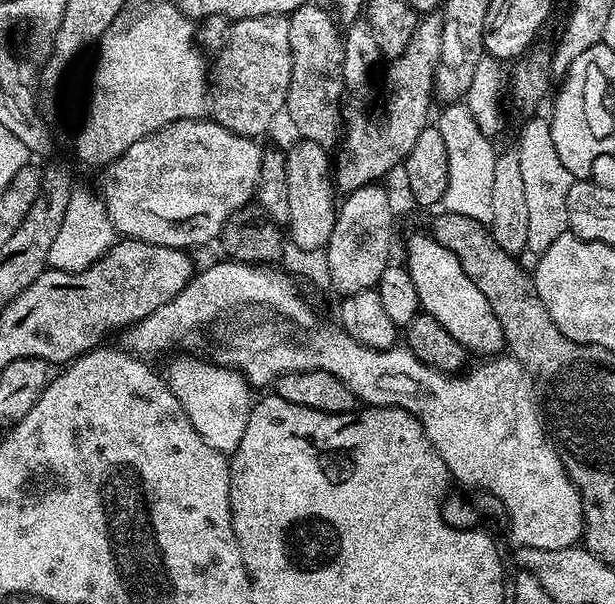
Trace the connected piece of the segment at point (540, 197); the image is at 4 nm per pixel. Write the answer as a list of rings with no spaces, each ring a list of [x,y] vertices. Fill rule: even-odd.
[[[545,116],[537,117],[526,119],[529,121],[526,122],[521,132],[521,140],[517,143],[529,211],[527,250],[535,256],[547,250],[561,234],[570,229],[568,196],[575,181],[575,177],[557,154],[550,119]]]

